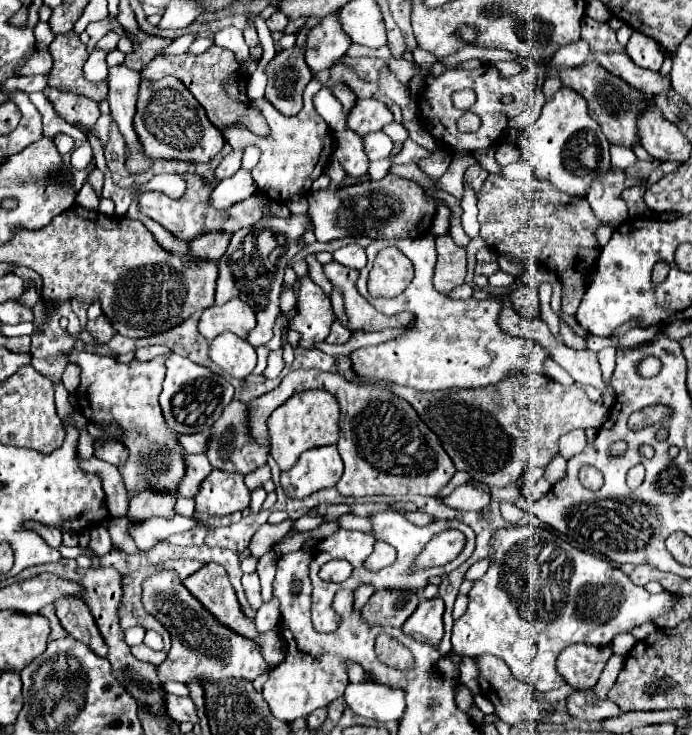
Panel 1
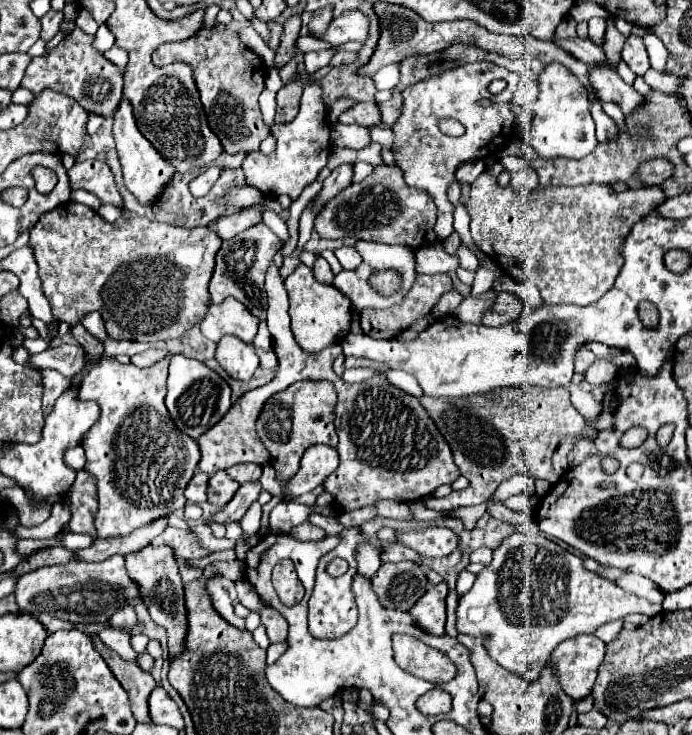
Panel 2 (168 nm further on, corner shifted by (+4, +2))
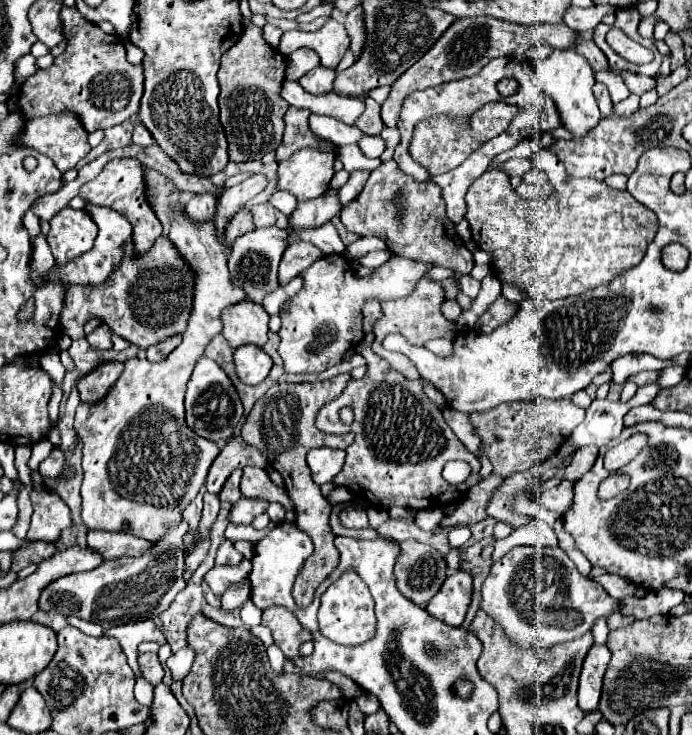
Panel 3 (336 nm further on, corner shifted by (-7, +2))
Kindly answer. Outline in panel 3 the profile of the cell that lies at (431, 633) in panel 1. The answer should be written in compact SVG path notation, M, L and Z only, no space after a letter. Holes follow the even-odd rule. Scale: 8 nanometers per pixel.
M455 571L445 579L439 593L429 601L427 611L439 621L451 627L459 627L471 603L471 593L473 593L471 575L465 571Z

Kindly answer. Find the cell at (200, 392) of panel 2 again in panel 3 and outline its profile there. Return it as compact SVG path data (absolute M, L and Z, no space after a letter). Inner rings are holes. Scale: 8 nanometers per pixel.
M201 357L195 365L195 371L187 385L185 411L187 411L187 427L193 429L197 435L215 443L231 439L235 433L235 427L243 419L243 405L231 379L215 361L207 357Z

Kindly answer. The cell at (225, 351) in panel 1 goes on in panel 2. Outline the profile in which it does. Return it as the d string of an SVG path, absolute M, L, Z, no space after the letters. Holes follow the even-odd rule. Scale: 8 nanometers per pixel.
M224 335L216 343L214 357L230 377L240 381L252 379L258 367L258 357L254 347L246 345L242 339L236 339L232 335Z

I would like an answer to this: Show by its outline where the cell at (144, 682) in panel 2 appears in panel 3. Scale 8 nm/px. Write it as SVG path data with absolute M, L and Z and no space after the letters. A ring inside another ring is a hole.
M157 653L139 655L139 665L141 665L145 679L151 681L151 685L157 685L163 679L163 665L161 665Z

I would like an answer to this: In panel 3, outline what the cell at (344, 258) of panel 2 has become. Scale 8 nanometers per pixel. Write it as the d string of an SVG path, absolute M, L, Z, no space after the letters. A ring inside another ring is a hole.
M375 251L375 253L367 253L365 257L361 257L361 265L371 267L371 269L377 269L377 267L381 267L389 257L391 257L391 253L389 253L389 251Z

